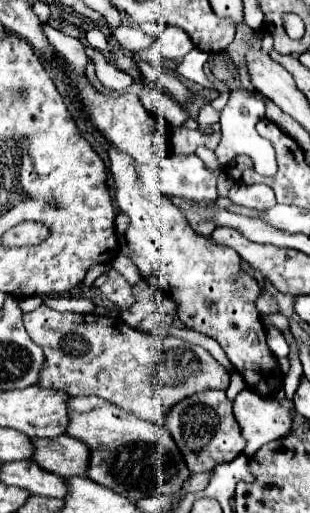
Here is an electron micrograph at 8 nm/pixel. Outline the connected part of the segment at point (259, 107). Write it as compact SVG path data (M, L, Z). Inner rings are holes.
M240 86L230 91L230 98L220 115L222 137L214 153L223 170L233 159L239 155L248 155L253 160L254 169L263 176L273 176L277 172L277 161L272 144L261 137L255 127L261 116L265 116L265 105L254 98L248 89ZM240 109L240 113L238 113ZM232 123L232 125L226 125Z

